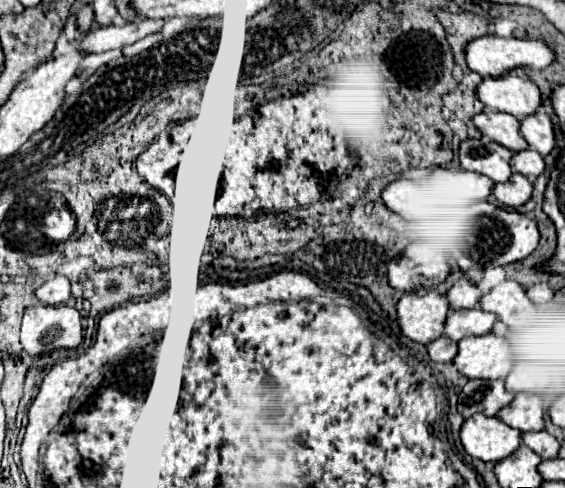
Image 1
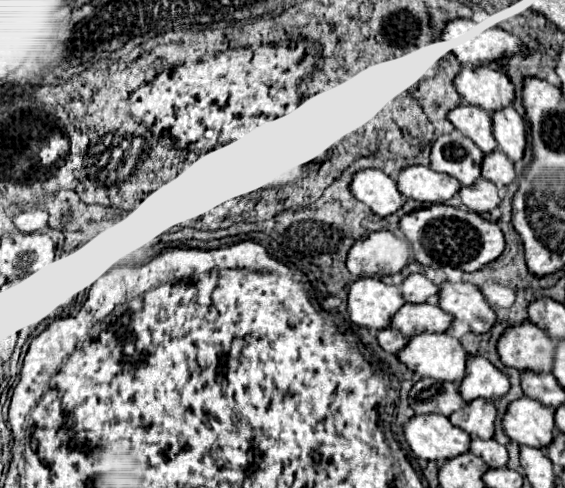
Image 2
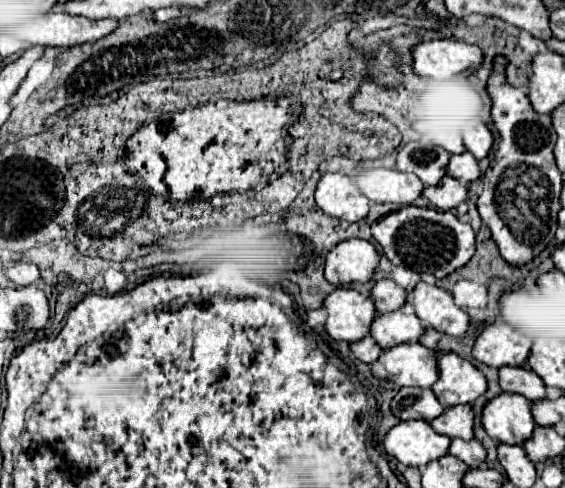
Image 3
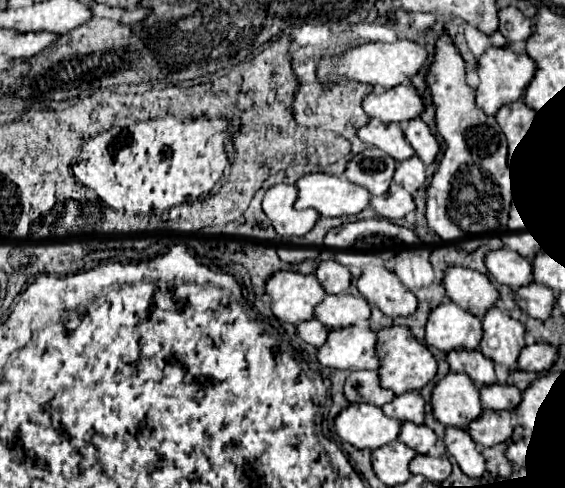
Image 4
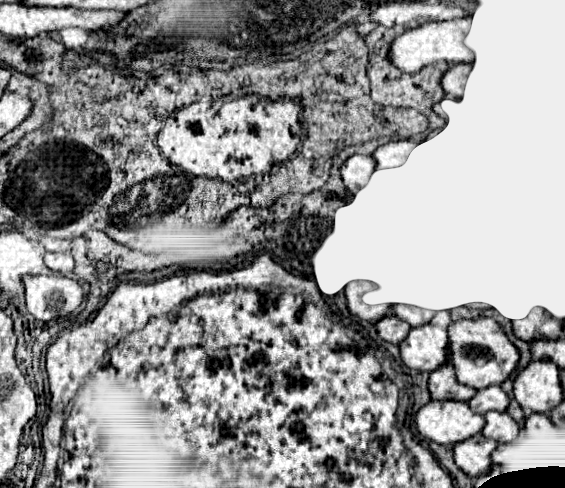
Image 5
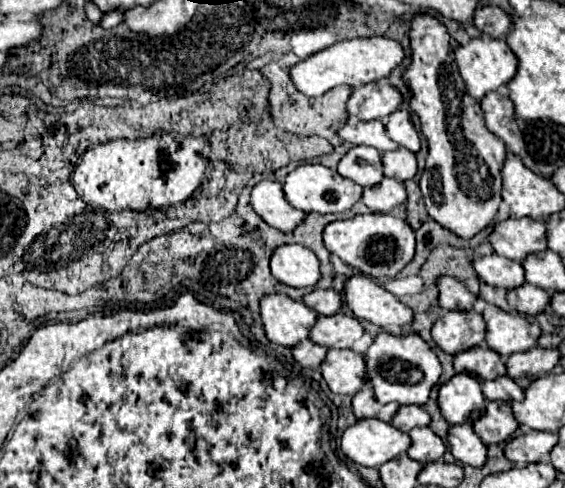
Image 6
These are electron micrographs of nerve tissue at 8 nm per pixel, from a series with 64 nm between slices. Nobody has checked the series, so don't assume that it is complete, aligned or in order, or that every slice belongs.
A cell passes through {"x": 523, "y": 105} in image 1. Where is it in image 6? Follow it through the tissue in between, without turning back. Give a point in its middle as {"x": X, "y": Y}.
{"x": 375, "y": 102}

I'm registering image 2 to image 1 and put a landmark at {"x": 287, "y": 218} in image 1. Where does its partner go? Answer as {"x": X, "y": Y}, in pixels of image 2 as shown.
{"x": 263, "y": 196}

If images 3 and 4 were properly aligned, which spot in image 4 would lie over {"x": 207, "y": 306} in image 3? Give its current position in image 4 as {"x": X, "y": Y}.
{"x": 161, "y": 289}

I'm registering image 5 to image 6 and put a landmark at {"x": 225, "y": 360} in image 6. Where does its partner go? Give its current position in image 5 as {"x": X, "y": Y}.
{"x": 299, "y": 329}

